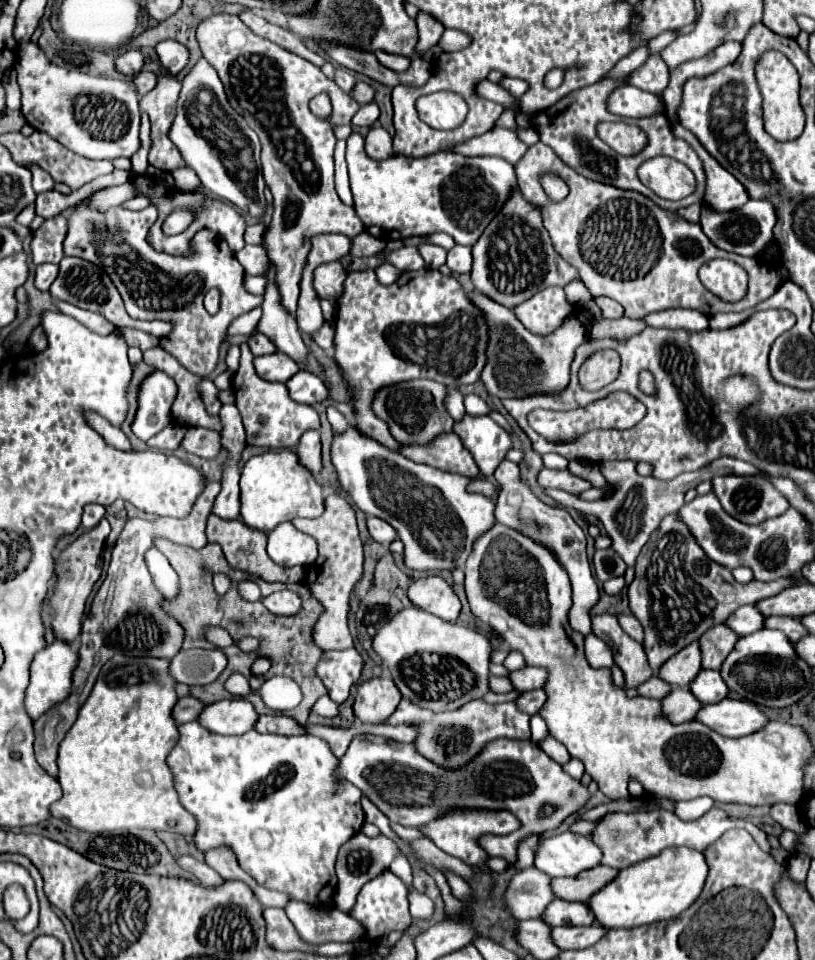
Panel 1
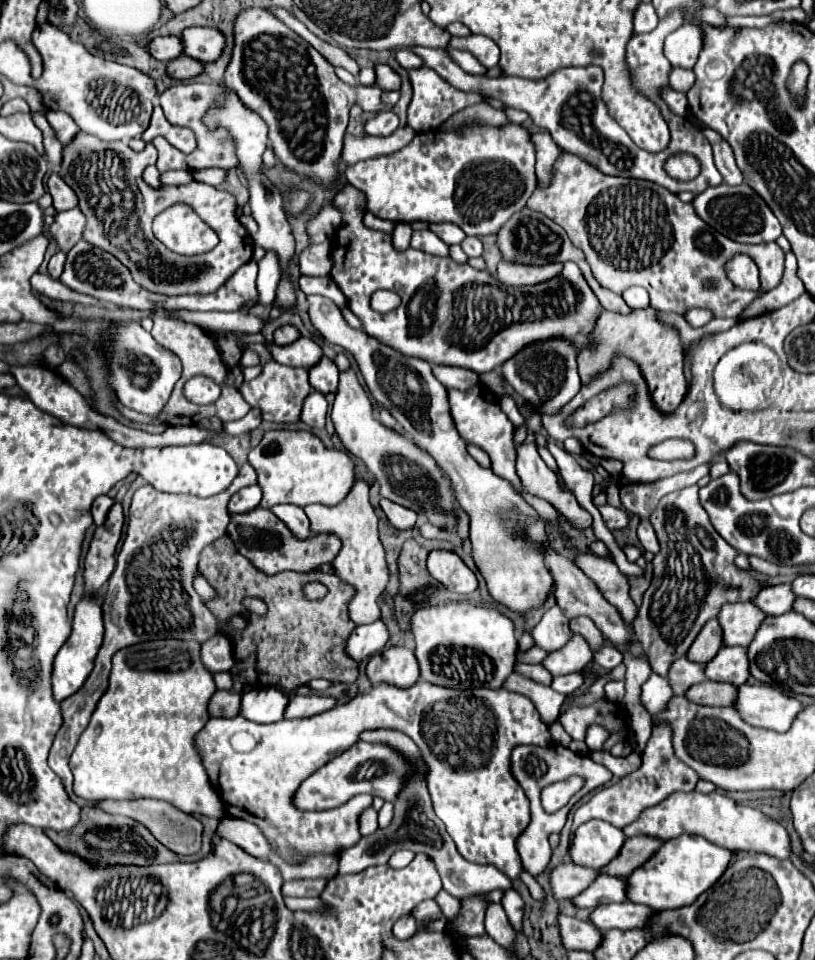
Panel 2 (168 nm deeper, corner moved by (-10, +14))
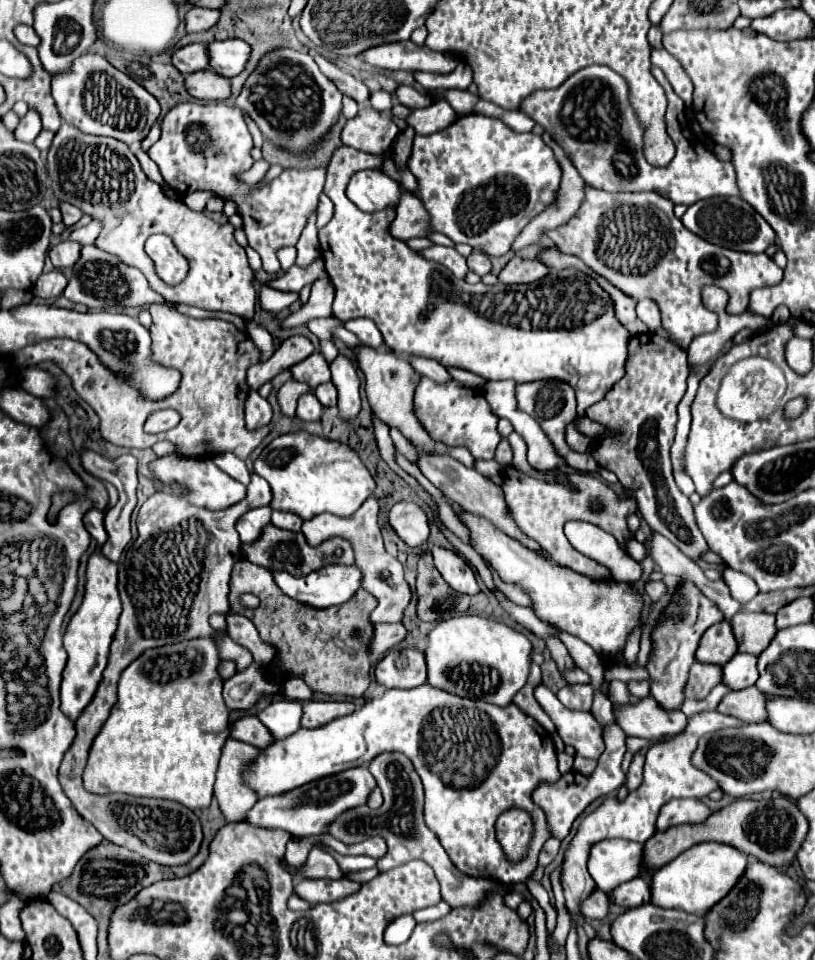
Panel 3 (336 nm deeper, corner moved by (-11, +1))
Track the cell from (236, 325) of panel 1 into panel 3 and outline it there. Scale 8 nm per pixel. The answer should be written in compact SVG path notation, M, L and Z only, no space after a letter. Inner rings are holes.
M219 101L207 105L181 103L179 107L173 107L161 123L159 141L147 153L159 165L165 183L171 189L177 189L177 193L211 191L223 201L237 203L237 215L243 219L247 241L261 255L263 269L267 273L279 273L281 265L277 251L299 241L307 217L317 207L317 197L323 191L327 165L285 169L269 183L247 185L239 179L239 173L251 169L255 163L251 149L253 139L243 121L243 111Z

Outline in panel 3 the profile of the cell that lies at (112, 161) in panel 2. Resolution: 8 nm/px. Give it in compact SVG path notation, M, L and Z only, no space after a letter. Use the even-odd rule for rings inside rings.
M63 121L47 153L47 173L51 179L51 189L59 201L67 201L105 223L105 229L95 245L115 253L119 259L123 259L123 263L139 267L139 271L147 277L149 287L163 299L253 317L253 271L249 267L245 249L233 237L233 225L227 223L221 227L203 213L191 211L183 201L163 195L163 189L145 177L137 157L123 141L85 135L77 127ZM153 233L171 237L175 247L187 257L187 277L175 287L165 285L155 275L153 261L143 251L145 235Z

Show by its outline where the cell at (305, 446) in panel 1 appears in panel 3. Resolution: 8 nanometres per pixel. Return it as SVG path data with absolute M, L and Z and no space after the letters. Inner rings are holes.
M307 391L299 397L297 401L297 417L301 421L319 421L323 413L323 405L319 403L319 399L315 397L313 391Z

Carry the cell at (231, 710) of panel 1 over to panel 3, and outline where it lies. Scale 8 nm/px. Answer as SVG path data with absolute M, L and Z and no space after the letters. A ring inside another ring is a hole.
M275 701L265 711L259 713L259 719L277 739L285 739L301 729L303 705L299 701Z

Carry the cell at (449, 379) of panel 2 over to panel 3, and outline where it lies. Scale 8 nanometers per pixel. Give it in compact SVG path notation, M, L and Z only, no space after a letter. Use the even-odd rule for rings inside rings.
M409 355L409 363L411 367L421 373L427 375L431 379L439 379L439 383L443 383L443 379L451 379L451 375L447 375L447 369L435 361L435 359L427 359L427 357L417 357L417 355Z

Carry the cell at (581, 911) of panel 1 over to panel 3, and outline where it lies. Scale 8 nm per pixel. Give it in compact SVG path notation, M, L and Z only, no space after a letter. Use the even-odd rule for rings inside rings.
M631 879L611 893L611 903L621 907L639 907L651 901L651 885L647 879Z

